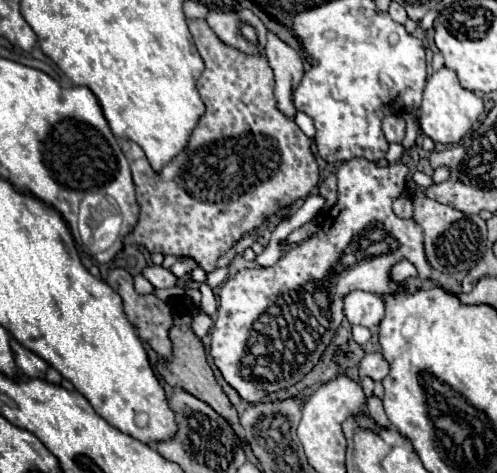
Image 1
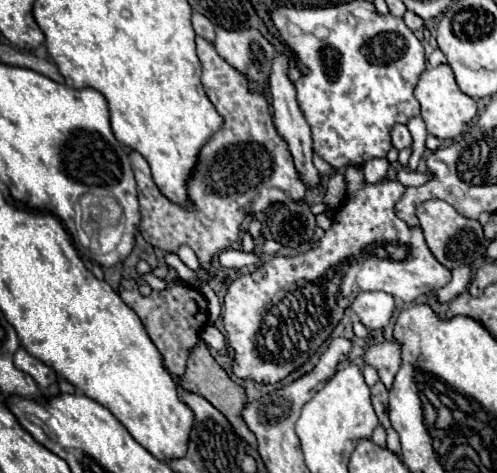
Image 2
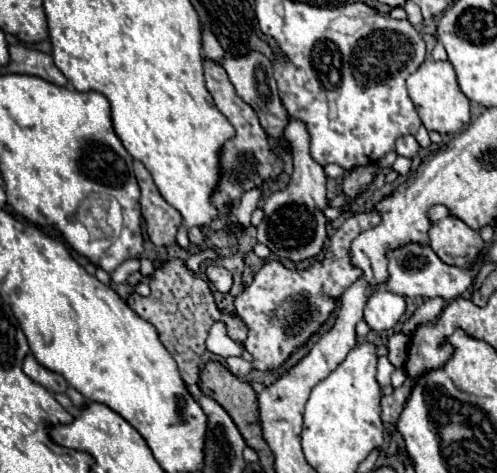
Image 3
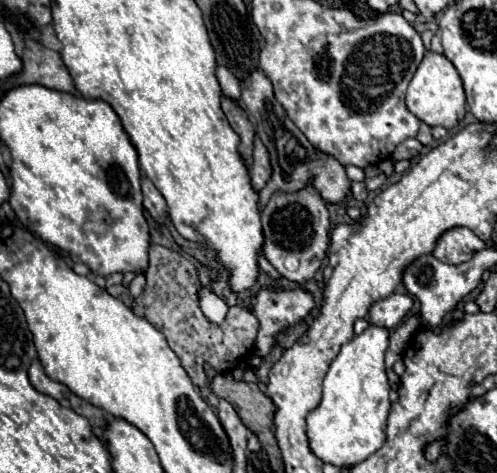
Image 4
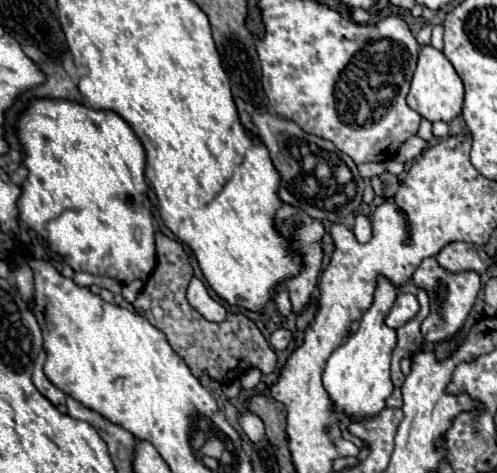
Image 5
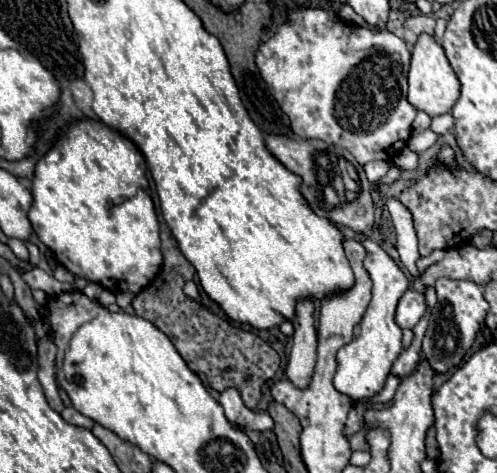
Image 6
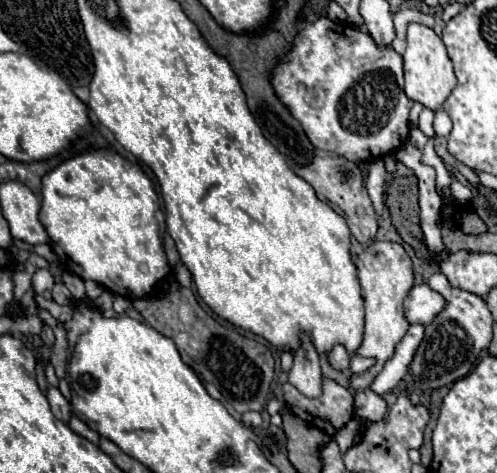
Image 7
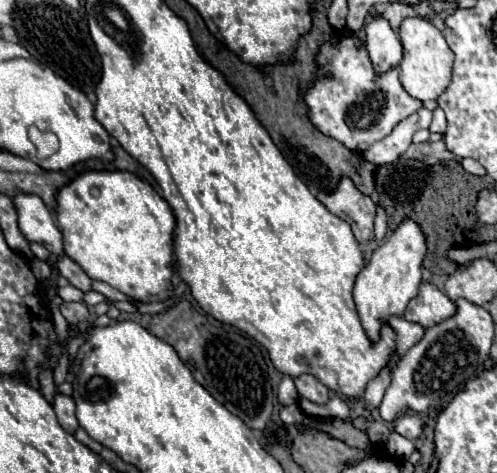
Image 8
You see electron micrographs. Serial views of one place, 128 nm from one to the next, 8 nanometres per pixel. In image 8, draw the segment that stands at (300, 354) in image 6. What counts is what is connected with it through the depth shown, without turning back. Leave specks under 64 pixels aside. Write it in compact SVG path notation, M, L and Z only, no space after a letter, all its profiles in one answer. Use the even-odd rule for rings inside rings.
M312 374L298 376L294 384L298 388L298 394L314 404L326 404L330 400L330 390L324 388L324 384L320 384Z

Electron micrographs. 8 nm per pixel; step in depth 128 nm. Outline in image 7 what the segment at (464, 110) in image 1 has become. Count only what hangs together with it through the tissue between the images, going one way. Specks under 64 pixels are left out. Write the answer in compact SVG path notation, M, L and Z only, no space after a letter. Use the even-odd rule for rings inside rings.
M408 24L408 32L406 32L406 52L402 56L404 60L404 78L406 78L406 86L404 92L410 100L424 104L430 110L438 110L444 100L448 98L448 92L452 92L452 88L456 86L456 76L452 70L452 62L446 54L446 46L442 42L442 38L428 26L422 24Z

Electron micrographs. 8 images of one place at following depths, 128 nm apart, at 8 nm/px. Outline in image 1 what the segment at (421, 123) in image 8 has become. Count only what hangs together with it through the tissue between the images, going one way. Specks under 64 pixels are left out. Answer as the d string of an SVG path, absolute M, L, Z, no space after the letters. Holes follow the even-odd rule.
M390 114L390 116L386 116L384 122L382 122L382 130L384 130L388 142L402 144L404 132L406 132L406 122L404 122L404 118L402 118L400 114Z

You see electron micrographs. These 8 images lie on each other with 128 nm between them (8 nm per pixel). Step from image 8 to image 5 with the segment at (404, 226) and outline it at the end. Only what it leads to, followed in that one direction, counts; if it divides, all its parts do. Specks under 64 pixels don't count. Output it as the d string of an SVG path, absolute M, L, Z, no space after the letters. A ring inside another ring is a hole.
M358 214L355 217L354 234L360 242L368 242L372 238L372 226L370 226L370 220L362 214ZM380 276L374 292L374 302L364 312L358 332L334 350L324 370L324 388L328 390L334 406L354 422L378 414L386 406L386 398L394 390L390 380L390 356L396 346L396 330L388 328L384 318L390 312L396 296L398 288L388 278Z

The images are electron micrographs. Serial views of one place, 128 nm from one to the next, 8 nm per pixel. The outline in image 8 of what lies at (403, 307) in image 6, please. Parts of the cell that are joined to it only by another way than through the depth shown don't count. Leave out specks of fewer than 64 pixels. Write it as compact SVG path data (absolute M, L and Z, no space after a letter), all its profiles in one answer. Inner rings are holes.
M430 282L420 284L420 292L404 310L404 318L420 324L422 328L436 326L456 314L456 304Z

